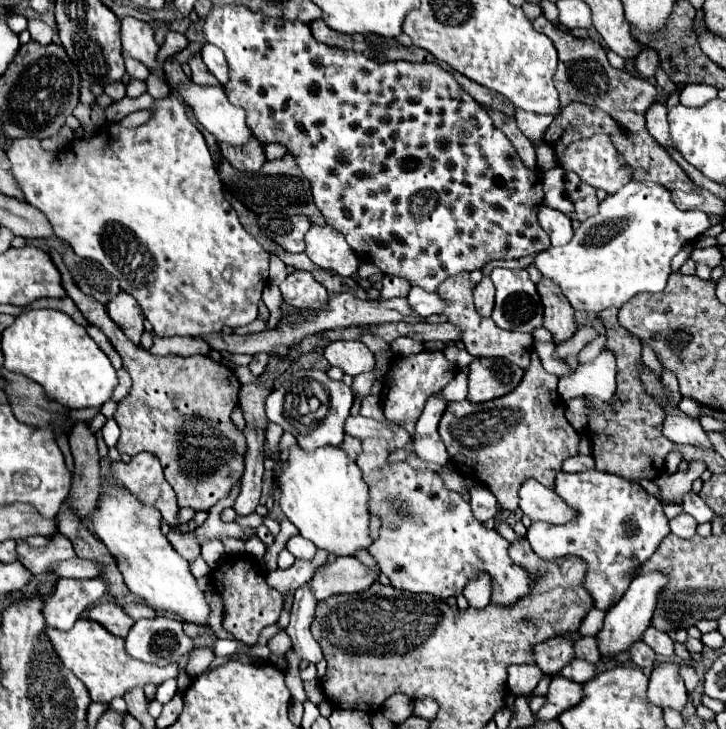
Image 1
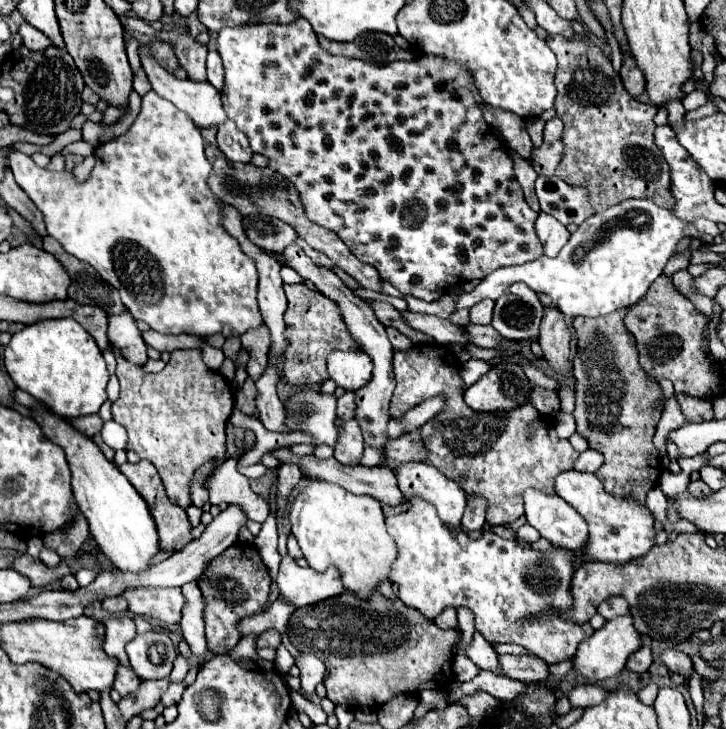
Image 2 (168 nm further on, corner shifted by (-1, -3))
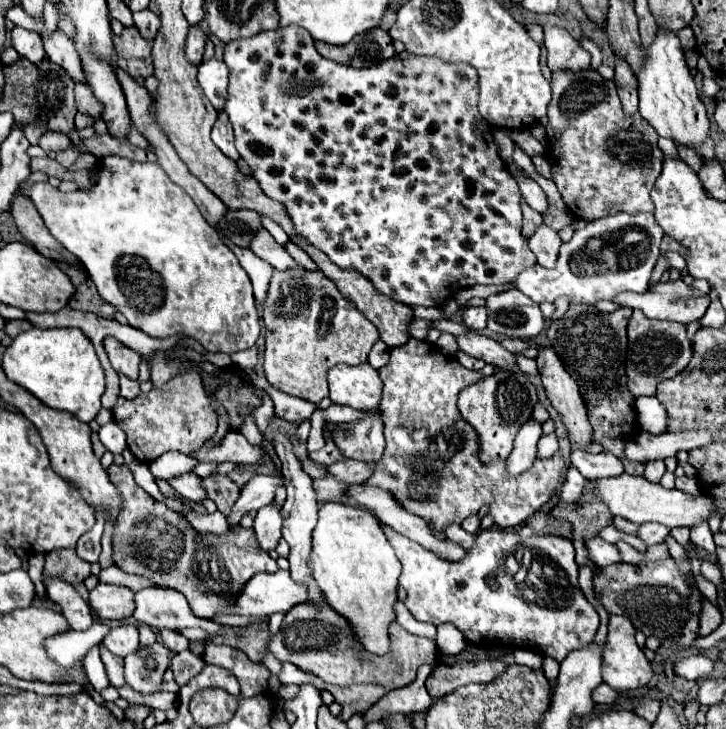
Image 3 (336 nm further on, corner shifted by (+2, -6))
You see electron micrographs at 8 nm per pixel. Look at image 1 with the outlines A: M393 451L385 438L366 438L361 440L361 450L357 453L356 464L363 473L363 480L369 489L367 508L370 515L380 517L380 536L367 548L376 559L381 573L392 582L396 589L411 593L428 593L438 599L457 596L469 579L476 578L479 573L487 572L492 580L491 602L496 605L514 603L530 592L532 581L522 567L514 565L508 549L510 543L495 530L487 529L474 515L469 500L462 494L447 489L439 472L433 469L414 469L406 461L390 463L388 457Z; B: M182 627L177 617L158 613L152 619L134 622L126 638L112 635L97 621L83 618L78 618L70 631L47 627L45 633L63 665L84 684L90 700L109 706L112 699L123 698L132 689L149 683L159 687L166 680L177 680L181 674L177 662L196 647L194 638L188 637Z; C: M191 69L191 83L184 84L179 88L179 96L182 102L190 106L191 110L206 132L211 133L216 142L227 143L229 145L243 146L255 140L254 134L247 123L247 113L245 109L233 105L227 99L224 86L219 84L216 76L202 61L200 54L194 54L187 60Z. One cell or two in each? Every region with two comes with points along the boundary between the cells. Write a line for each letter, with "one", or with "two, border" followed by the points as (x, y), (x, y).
A: one
B: two, border (125, 638), (125, 650), (139, 660), (160, 666), (176, 662)
C: two, border (191, 82), (200, 85), (219, 84)

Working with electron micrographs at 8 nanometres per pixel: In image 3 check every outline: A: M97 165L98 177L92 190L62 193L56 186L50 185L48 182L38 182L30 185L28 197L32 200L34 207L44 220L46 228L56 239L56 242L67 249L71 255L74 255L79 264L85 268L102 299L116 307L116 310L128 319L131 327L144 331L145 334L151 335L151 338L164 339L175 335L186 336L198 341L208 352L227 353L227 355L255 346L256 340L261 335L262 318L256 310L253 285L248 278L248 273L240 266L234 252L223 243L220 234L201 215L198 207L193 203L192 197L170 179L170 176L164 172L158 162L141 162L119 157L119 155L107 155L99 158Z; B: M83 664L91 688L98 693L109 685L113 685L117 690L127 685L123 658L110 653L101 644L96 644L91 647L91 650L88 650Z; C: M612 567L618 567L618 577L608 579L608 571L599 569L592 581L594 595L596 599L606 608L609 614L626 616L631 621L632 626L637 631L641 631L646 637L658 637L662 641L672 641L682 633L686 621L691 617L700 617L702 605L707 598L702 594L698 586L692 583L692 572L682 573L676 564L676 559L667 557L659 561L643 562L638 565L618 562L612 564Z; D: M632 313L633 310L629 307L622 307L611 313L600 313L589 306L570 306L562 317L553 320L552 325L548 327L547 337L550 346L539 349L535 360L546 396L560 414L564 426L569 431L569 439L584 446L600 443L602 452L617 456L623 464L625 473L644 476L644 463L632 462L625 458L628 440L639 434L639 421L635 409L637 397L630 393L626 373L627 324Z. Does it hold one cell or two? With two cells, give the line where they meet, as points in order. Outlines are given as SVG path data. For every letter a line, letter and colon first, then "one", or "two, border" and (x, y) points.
A: one
B: two, border (99, 644), (100, 658), (110, 684)
C: one
D: two, border (550, 345), (565, 370), (578, 385), (587, 421), (591, 427), (591, 442)

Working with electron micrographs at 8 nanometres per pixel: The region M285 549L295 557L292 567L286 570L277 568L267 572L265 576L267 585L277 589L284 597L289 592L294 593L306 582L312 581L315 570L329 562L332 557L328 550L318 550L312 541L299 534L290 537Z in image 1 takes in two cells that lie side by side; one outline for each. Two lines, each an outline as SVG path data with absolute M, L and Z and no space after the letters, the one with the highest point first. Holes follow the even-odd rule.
M299 534L290 537L290 540L286 542L285 549L288 549L294 555L295 560L301 559L310 562L313 562L318 551L318 548L312 541L309 541Z
M320 549L316 552L313 562L297 559L292 567L286 570L277 568L267 572L266 583L285 597L289 592L294 593L301 585L312 581L315 570L322 567L325 562L329 562L331 557L332 554L328 550Z

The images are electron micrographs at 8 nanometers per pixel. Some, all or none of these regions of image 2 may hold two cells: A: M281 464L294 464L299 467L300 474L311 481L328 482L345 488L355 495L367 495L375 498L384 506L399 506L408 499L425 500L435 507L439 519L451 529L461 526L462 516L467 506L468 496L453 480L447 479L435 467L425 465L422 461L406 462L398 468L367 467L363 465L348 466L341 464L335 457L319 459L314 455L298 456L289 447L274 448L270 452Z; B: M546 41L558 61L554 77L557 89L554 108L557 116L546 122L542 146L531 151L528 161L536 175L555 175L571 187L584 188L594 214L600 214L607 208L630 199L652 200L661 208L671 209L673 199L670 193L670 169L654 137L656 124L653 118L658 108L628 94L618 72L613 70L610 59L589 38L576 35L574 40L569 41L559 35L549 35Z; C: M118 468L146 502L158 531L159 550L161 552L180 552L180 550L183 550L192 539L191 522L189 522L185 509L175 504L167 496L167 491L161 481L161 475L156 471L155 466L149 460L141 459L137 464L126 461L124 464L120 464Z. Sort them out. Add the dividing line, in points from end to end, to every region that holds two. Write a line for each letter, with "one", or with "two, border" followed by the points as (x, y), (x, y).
A: two, border (393, 470), (395, 482), (405, 499)
B: two, border (556, 117), (563, 125), (563, 148), (554, 174)
C: one

